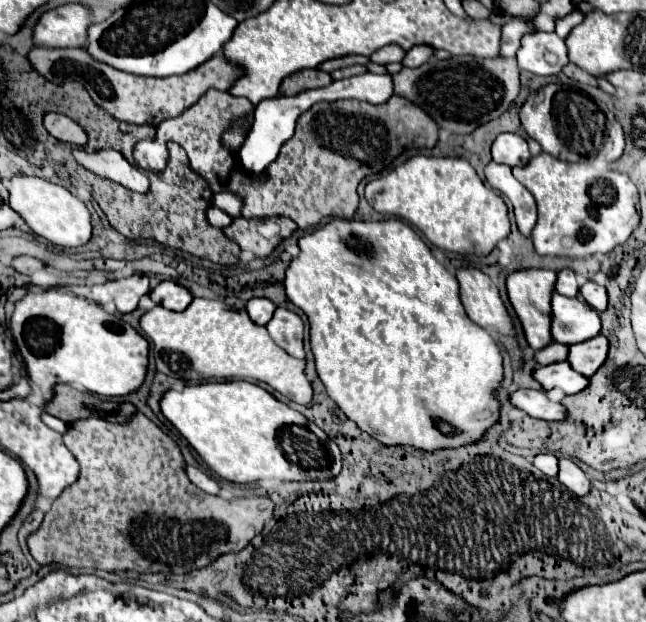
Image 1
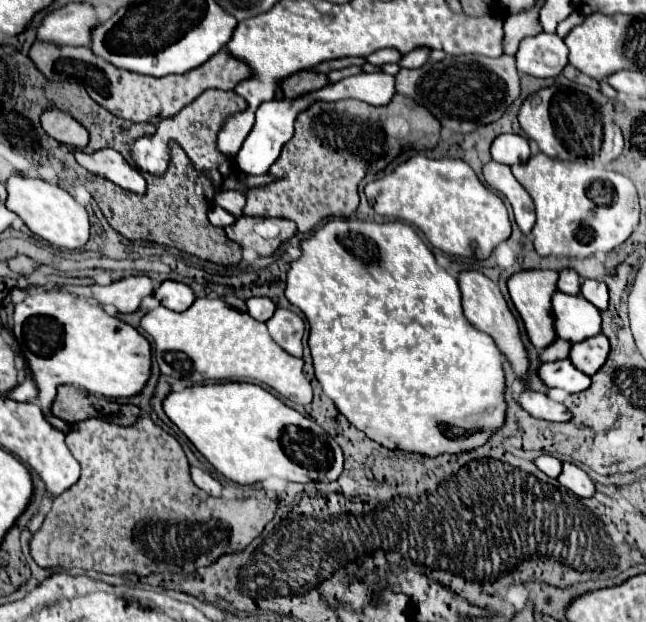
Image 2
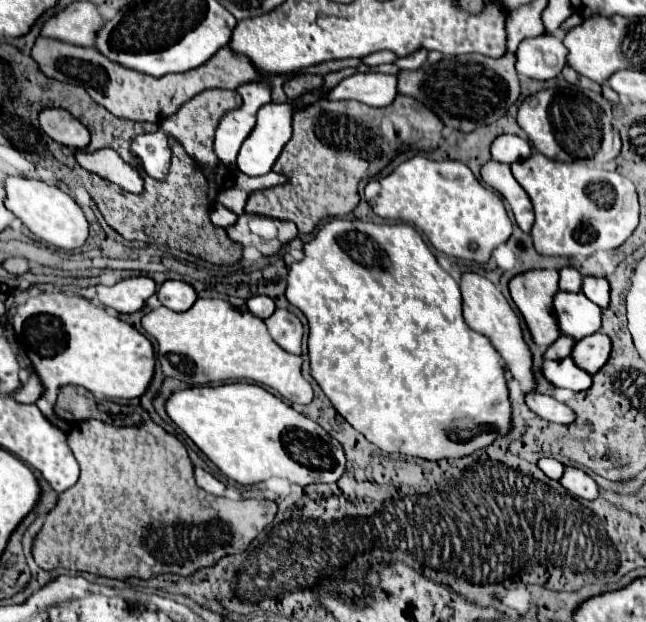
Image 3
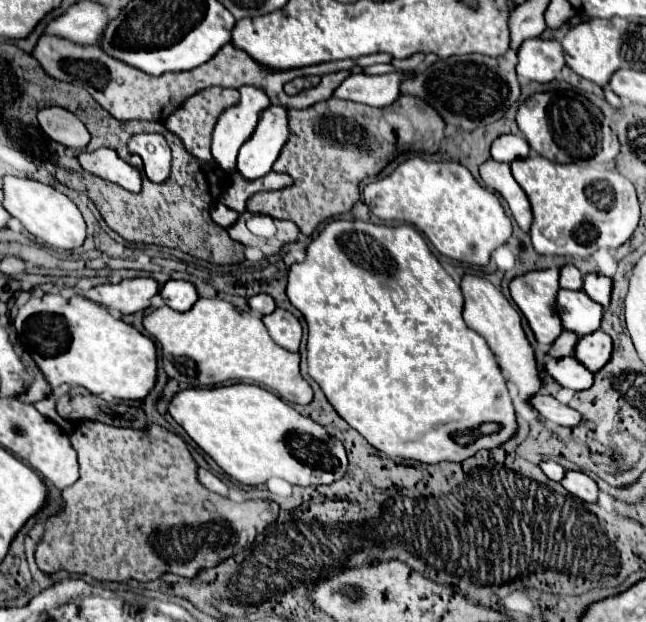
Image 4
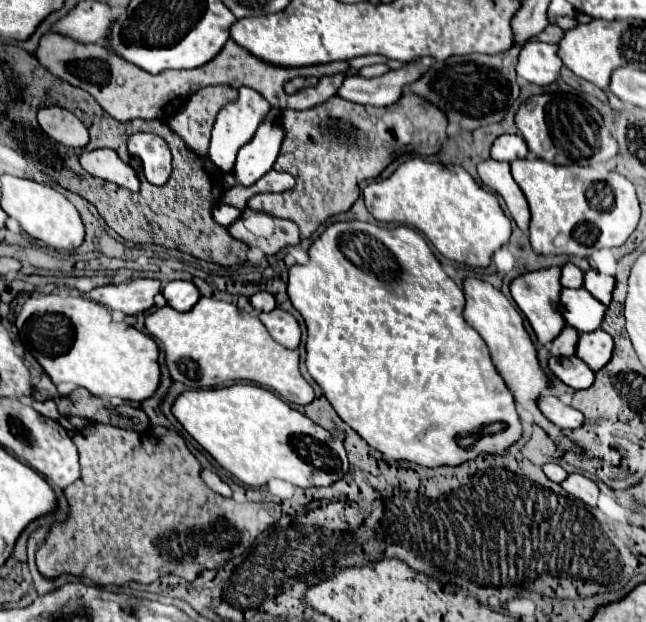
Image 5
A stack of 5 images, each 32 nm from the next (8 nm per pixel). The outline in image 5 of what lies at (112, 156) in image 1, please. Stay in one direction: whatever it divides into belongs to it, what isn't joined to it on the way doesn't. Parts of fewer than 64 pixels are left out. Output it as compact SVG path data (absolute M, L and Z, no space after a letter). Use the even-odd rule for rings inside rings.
M98 148L92 152L82 152L80 164L86 172L90 172L96 178L114 182L132 192L140 190L140 180L138 180L138 176L132 176L132 166L122 162L114 150Z

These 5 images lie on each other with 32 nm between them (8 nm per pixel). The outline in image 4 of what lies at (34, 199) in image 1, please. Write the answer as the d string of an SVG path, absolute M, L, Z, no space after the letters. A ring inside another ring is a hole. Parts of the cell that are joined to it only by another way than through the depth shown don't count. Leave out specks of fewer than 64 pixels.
M4 176L4 208L22 222L22 226L44 244L58 250L80 248L86 240L86 222L78 206L60 190L30 178Z

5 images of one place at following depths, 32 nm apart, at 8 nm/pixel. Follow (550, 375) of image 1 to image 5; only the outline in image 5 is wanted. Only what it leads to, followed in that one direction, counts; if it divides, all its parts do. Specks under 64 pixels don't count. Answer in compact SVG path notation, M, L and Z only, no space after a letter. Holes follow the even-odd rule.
M576 356L550 358L548 368L558 380L562 380L566 386L570 386L574 390L590 388L594 382L594 372Z

